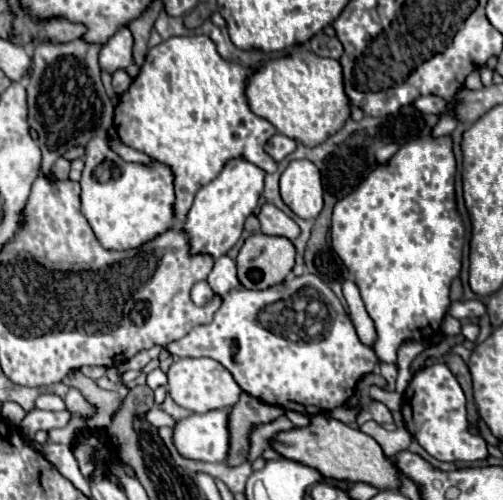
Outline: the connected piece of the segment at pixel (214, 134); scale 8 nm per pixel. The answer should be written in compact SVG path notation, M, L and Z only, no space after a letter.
M206 35L170 37L148 51L138 77L132 81L128 91L120 95L120 101L114 111L114 129L124 145L172 167L176 177L176 219L180 223L184 221L184 215L188 213L196 191L202 185L210 183L230 159L250 161L266 173L276 171L276 161L264 151L264 145L276 133L276 127L270 121L252 113L244 93L252 73L252 67L222 59L216 51L214 41Z

